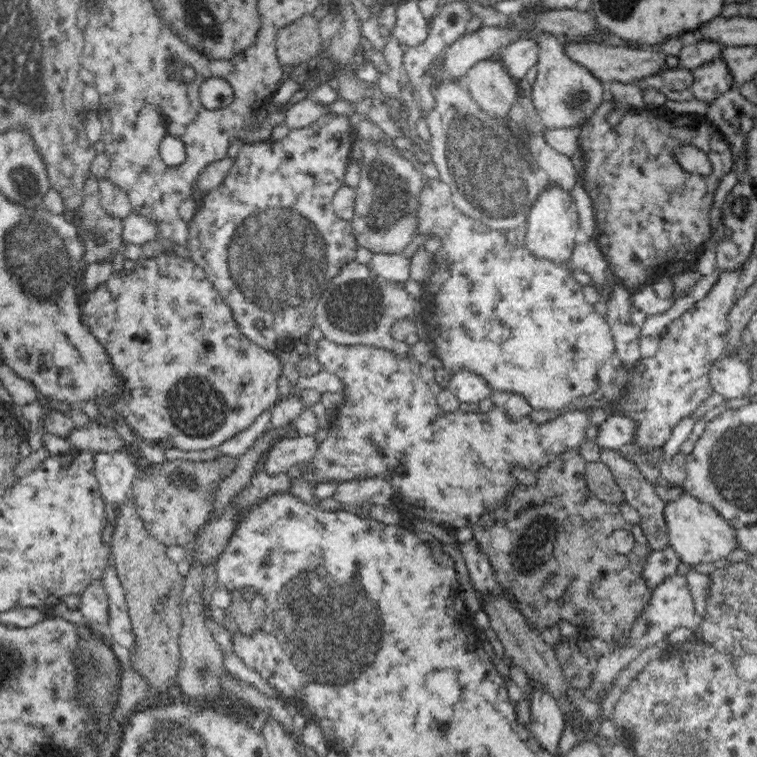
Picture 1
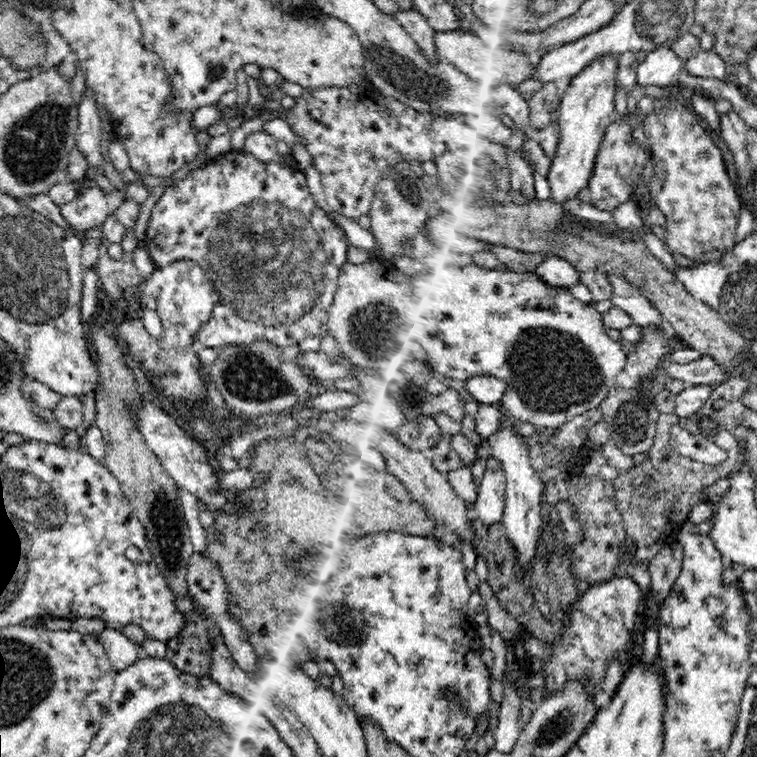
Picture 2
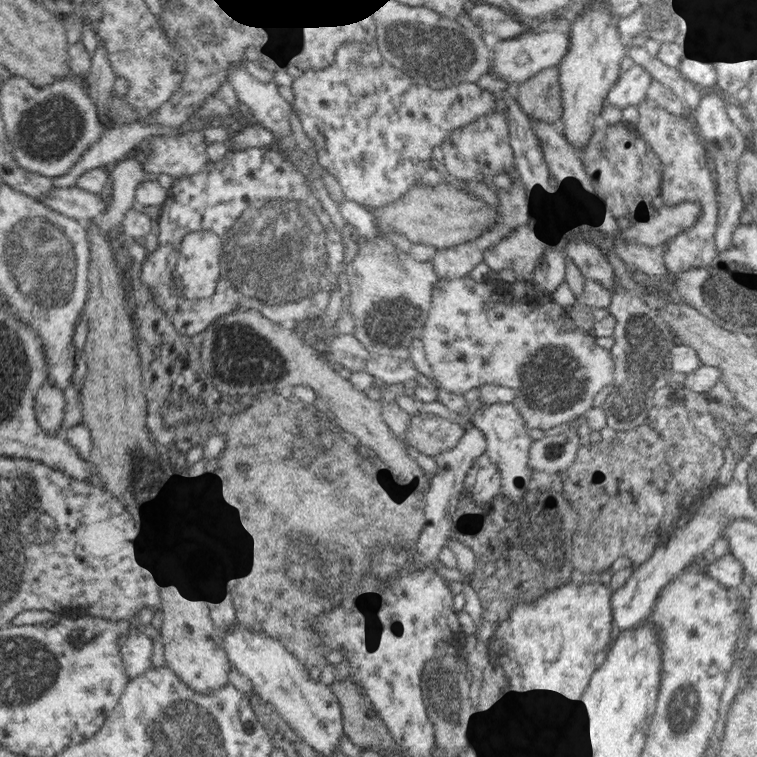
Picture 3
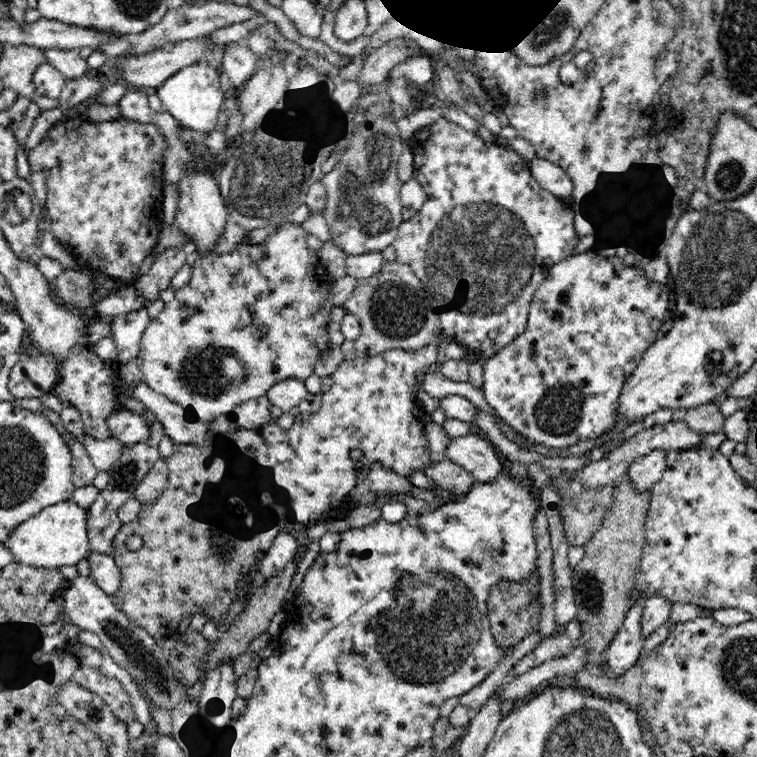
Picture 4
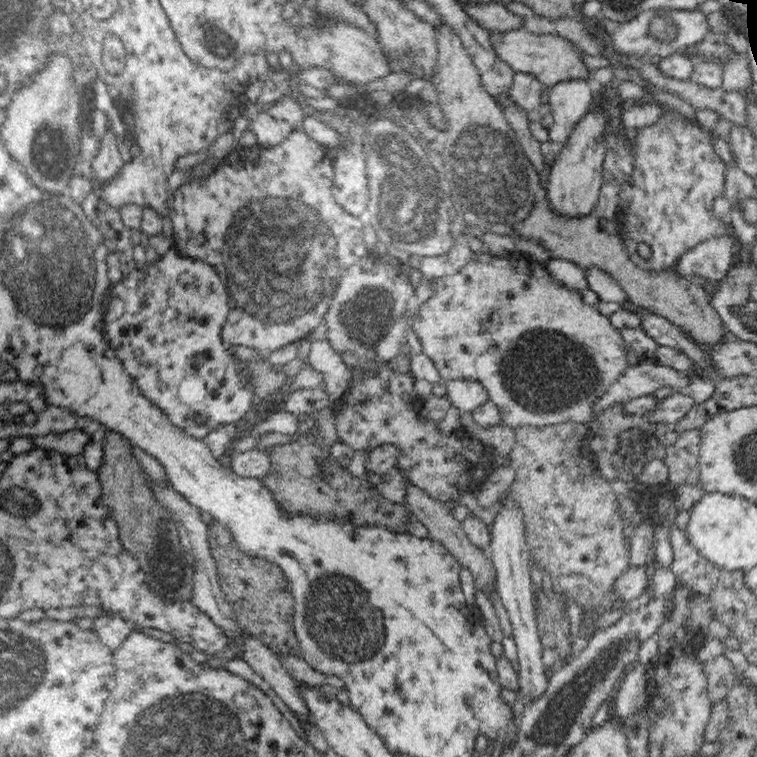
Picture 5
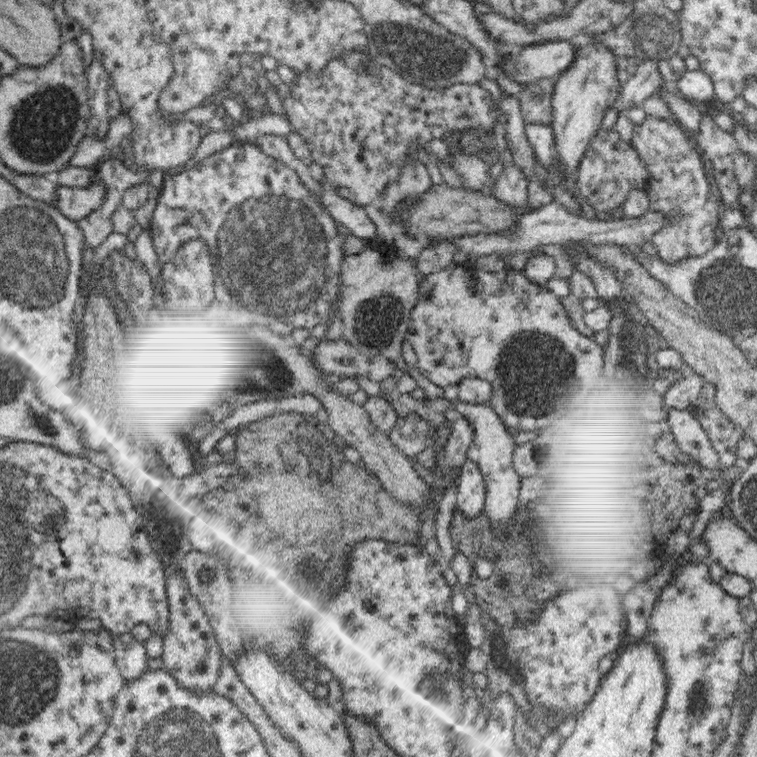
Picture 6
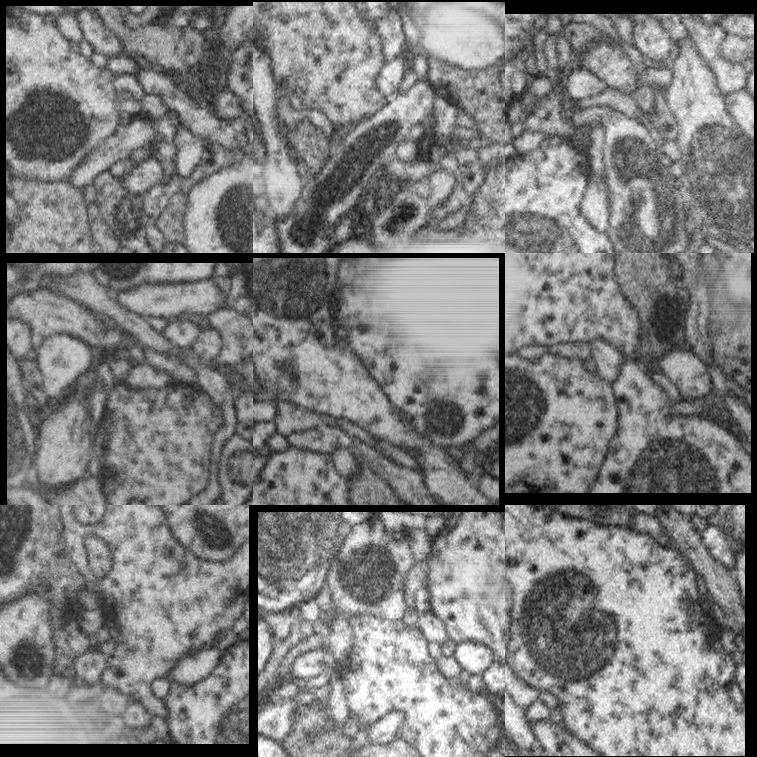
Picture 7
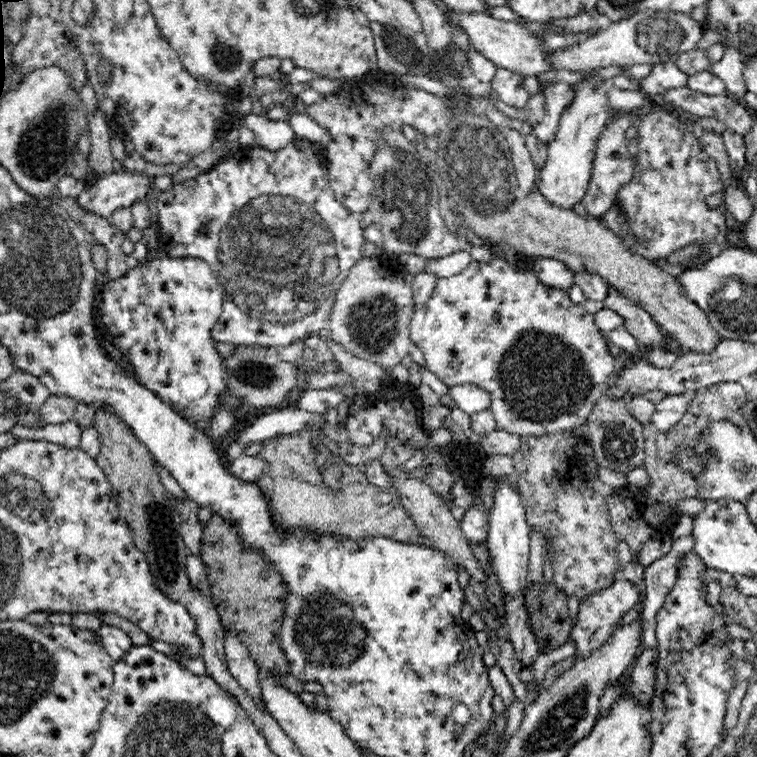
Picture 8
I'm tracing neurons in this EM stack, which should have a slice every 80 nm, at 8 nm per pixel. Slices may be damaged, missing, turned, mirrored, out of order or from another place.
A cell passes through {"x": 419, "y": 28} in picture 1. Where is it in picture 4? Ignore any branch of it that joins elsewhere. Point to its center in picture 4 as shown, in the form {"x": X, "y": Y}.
{"x": 350, "y": 21}

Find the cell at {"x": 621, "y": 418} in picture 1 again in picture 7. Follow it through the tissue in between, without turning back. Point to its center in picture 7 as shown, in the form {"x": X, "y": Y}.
{"x": 149, "y": 173}

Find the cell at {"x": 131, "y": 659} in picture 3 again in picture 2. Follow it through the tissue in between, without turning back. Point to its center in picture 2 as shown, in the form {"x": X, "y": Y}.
{"x": 122, "y": 651}

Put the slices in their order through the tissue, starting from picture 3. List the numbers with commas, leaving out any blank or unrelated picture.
3, 6, 2, 8, 5, 7, 4, 1

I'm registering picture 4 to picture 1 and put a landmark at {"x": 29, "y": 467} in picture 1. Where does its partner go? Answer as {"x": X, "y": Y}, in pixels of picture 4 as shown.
{"x": 727, "y": 467}

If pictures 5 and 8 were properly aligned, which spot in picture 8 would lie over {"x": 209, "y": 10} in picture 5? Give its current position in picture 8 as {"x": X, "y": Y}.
{"x": 212, "y": 16}

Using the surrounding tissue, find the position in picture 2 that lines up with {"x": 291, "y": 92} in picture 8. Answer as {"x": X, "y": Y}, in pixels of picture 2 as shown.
{"x": 279, "y": 98}

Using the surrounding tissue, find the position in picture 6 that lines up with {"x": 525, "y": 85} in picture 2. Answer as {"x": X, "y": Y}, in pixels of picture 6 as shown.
{"x": 518, "y": 74}

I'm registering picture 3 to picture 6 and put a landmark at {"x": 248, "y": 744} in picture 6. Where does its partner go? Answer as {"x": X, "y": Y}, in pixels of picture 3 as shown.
{"x": 252, "y": 732}

